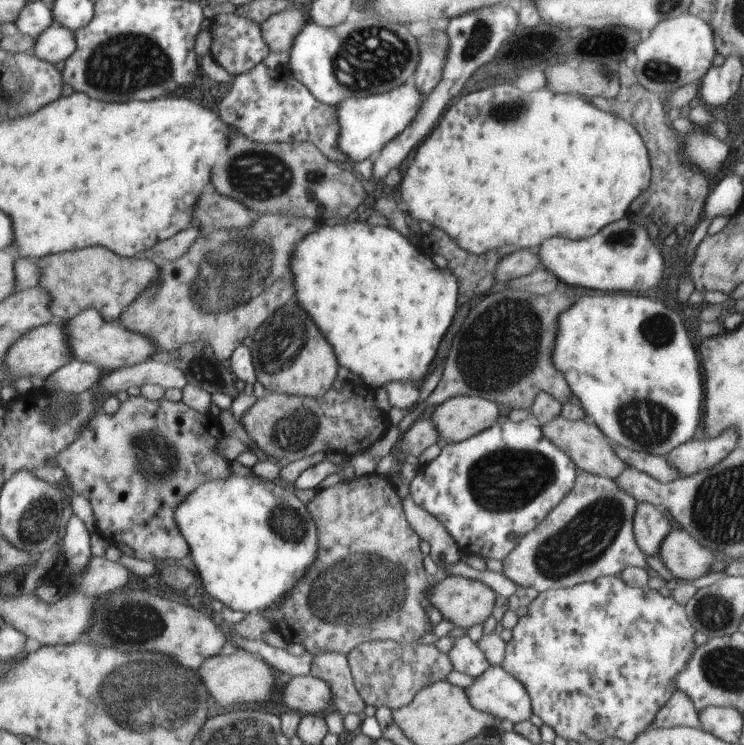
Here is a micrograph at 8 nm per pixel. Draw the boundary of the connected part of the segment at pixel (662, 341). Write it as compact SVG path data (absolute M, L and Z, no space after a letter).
M580 290L580 296L576 297L576 300L573 302L573 306L564 312L564 314L560 314L560 328L558 328L558 334L556 334L556 342L555 348L553 349L553 364L556 366L558 371L561 371L565 378L567 379L568 385L572 390L572 393L580 399L582 405L580 408L584 410L584 414L592 420L593 424L596 424L600 431L612 442L612 444L617 444L624 446L625 448L634 450L634 451L643 451L648 452L657 456L667 456L670 452L673 452L677 447L684 445L686 442L689 442L692 438L699 435L702 430L702 425L704 422L704 418L702 418L702 410L705 410L704 406L704 380L702 380L702 366L700 364L700 360L698 360L698 350L694 348L694 344L692 344L692 338L690 338L690 334L688 334L688 330L686 330L686 324L684 324L683 315L676 310L676 308L668 308L666 304L662 304L662 302L658 302L658 300L652 300L652 298L648 298L648 296L644 296L640 292L601 292L601 291L590 291L588 292L588 296L582 296L582 290Z

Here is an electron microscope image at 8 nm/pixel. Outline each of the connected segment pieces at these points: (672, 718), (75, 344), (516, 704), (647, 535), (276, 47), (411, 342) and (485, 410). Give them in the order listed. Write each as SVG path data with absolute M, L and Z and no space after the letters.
M675 691L668 703L660 708L651 726L666 729L679 725L686 726L689 723L693 728L701 728L699 714L690 698L682 692Z
M95 309L83 311L78 317L64 321L68 324L69 346L74 360L94 364L106 372L120 370L148 361L157 350L157 345L146 336L134 333L126 325L108 321Z
M491 665L475 679L466 693L476 710L495 715L501 721L529 721L533 714L530 696L522 682L502 666Z
M639 502L633 526L638 547L646 556L658 557L664 538L673 530L670 520L655 505Z
M294 5L274 14L260 25L261 34L271 53L289 53L293 41L308 20L307 12Z
M353 221L347 224L336 226L326 226L319 223L310 235L307 235L298 245L291 259L291 268L293 280L296 282L296 298L300 302L300 306L306 308L306 312L314 318L316 326L322 330L322 334L326 336L328 343L334 350L336 359L339 364L356 374L372 390L386 386L393 381L402 383L410 382L421 384L429 376L430 366L436 358L438 346L444 338L444 334L448 332L456 310L458 310L458 280L456 276L446 268L440 270L436 264L426 254L422 254L419 248L412 246L406 236L389 226L370 226L366 222Z
M456 396L434 410L431 420L441 437L440 445L458 443L491 428L500 410L496 402L478 396Z

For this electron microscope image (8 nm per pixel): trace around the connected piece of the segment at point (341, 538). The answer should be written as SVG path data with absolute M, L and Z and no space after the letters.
M376 472L370 475L356 477L352 481L343 481L342 484L336 484L336 486L326 488L326 490L322 489L317 492L314 500L307 504L307 510L316 524L319 539L319 550L316 561L309 568L309 572L304 576L304 579L299 581L296 589L282 605L262 613L265 618L271 621L274 630L282 634L288 644L299 643L306 648L308 653L314 656L331 651L347 656L356 646L359 646L365 641L392 640L400 643L418 643L420 638L433 630L432 624L430 624L430 620L426 616L426 610L422 606L422 599L426 596L426 592L428 592L430 586L432 586L432 578L424 569L425 556L422 554L422 550L420 550L420 536L408 525L401 502L402 500L399 498L393 482L386 478L386 476Z

